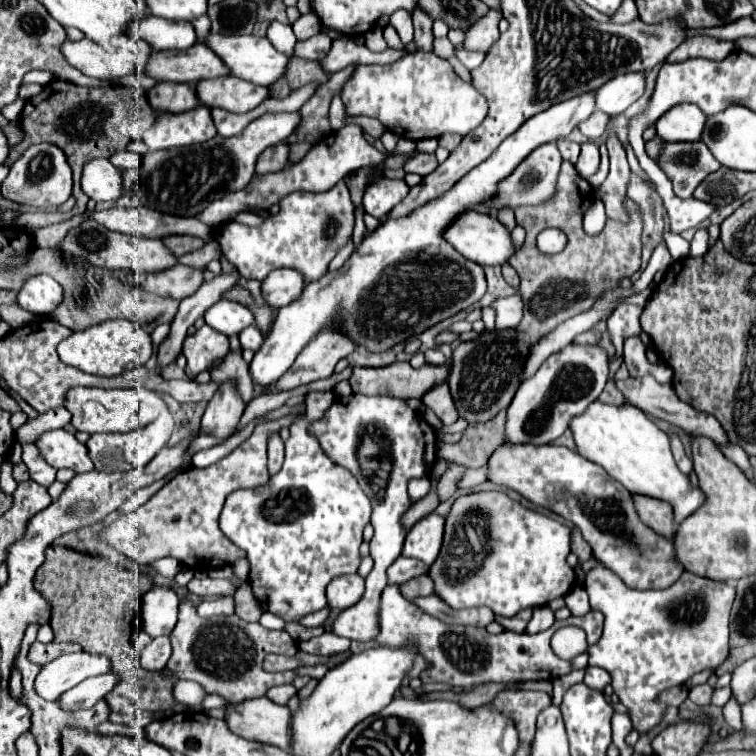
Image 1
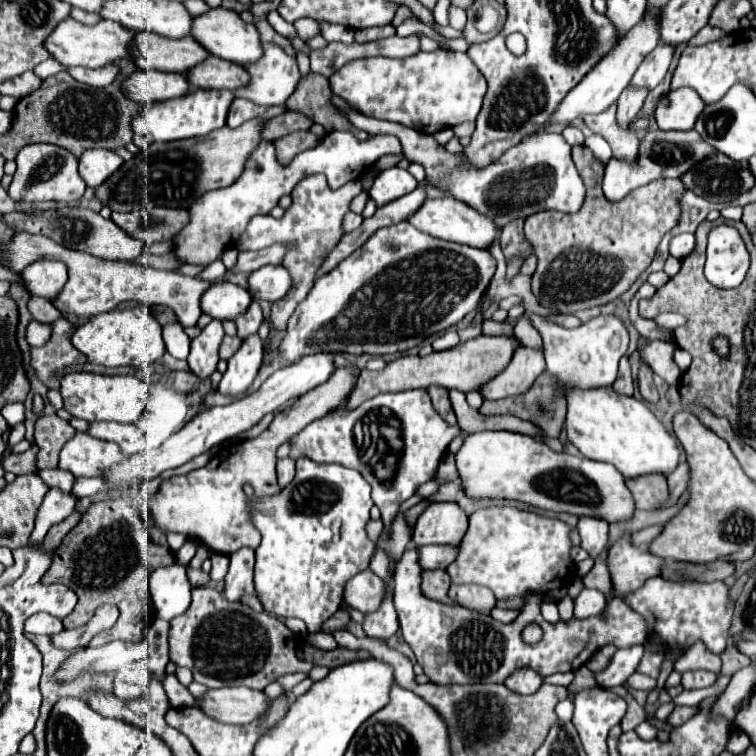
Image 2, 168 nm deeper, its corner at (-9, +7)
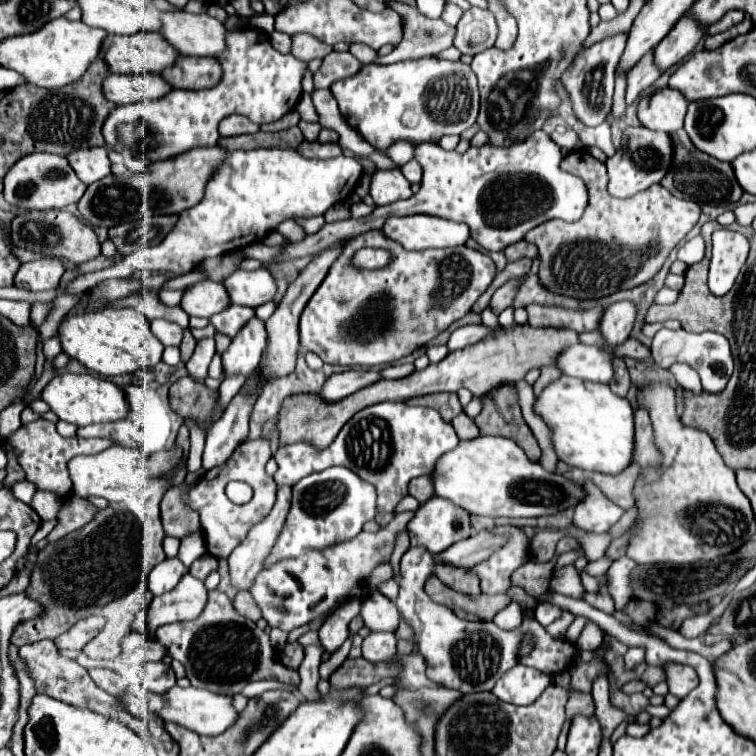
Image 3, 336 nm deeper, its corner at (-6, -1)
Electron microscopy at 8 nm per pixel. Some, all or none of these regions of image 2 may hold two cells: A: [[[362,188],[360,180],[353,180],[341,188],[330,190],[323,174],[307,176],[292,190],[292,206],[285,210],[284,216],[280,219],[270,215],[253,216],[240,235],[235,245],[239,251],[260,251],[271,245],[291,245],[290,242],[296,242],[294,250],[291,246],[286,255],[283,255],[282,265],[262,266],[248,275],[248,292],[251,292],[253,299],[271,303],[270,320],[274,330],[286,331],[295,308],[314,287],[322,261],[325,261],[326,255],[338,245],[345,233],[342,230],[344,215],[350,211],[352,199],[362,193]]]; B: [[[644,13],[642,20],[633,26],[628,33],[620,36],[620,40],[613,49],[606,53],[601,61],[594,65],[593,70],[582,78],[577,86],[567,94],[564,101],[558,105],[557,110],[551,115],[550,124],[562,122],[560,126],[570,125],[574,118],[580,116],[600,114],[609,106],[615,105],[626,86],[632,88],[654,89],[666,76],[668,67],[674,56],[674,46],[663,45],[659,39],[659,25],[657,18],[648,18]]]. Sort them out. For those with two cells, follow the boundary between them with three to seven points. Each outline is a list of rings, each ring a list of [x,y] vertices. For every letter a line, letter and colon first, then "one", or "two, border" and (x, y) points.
A: two, border (282, 265), (289, 273), (290, 287), (283, 296), (271, 303)
B: two, border (659, 41), (643, 58), (633, 73), (630, 84)

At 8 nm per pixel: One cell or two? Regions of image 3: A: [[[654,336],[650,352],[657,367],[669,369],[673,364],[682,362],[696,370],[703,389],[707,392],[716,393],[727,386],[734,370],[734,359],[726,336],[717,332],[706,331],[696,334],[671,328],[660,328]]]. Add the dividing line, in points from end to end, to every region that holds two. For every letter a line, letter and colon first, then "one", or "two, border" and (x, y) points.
A: one

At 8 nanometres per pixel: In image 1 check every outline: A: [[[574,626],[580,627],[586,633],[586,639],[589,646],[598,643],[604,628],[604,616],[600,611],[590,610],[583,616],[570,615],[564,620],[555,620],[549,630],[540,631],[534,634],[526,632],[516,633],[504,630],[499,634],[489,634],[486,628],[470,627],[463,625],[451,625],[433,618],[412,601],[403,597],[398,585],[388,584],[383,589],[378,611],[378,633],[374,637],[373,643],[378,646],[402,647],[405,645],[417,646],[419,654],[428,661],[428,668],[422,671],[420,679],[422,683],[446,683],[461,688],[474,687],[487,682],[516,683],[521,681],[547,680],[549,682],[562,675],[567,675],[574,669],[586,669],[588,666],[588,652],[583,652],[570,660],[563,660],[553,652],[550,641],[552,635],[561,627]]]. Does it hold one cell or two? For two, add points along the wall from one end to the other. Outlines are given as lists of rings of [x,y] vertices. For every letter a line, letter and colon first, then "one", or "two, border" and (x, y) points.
A: one

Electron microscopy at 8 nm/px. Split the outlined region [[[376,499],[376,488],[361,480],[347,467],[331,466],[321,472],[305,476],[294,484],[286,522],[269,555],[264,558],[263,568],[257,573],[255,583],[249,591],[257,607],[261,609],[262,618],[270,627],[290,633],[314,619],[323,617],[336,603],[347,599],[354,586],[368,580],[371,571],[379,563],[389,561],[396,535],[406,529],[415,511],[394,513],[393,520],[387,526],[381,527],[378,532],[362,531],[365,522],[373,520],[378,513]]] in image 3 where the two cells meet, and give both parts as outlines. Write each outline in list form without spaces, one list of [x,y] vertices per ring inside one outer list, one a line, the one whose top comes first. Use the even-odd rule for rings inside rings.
[[[331,466],[305,476],[292,487],[286,522],[262,567],[270,568],[277,562],[298,558],[303,552],[330,549],[353,540],[362,532],[365,522],[376,517],[376,499],[376,488],[347,467]]]
[[[415,511],[394,513],[393,520],[387,526],[381,527],[378,532],[362,531],[353,540],[331,546],[330,549],[306,551],[298,558],[277,562],[270,568],[262,568],[257,573],[255,583],[249,591],[257,607],[261,609],[262,618],[268,622],[270,627],[280,628],[284,632],[290,633],[304,624],[309,624],[314,619],[323,617],[334,608],[336,603],[347,599],[354,586],[368,580],[371,571],[379,563],[389,561],[391,553],[393,553],[396,535],[406,529],[409,521],[413,519],[413,515],[415,515]]]

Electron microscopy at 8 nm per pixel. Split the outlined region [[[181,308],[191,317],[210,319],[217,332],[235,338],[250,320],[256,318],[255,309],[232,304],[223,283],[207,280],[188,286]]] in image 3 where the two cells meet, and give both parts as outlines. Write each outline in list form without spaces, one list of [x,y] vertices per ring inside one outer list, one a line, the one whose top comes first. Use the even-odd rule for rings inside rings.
[[[207,280],[188,286],[180,306],[191,317],[210,319],[232,306],[232,303],[223,283]]]
[[[232,304],[220,314],[215,314],[215,317],[210,318],[211,324],[215,326],[217,332],[235,338],[238,332],[245,327],[250,320],[256,318],[253,308],[242,306],[240,304]]]

